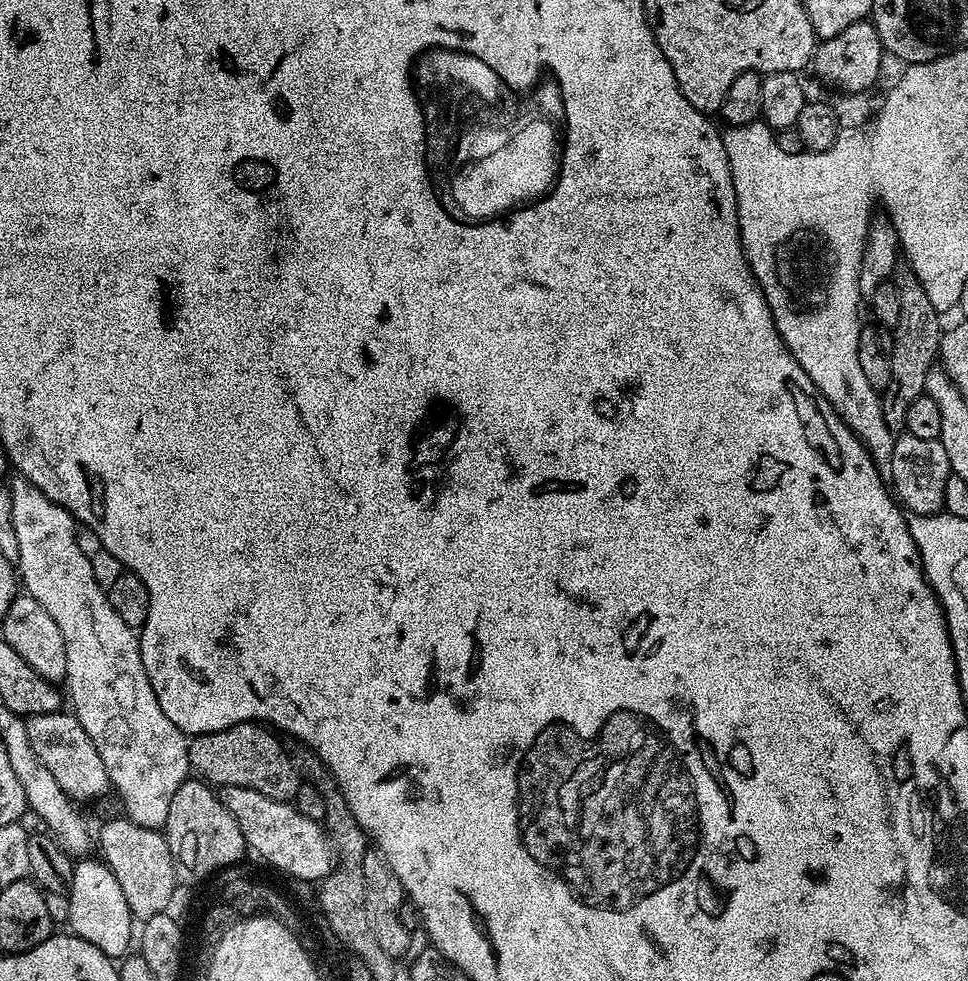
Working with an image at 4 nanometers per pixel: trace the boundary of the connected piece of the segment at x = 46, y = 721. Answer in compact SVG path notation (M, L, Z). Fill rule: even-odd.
M67 711L27 717L30 746L34 746L34 754L42 758L42 766L46 766L46 770L54 774L58 786L62 786L66 795L76 802L92 800L104 791L109 791L106 766L102 766L102 758L98 755L98 750L94 750L90 734L82 730L82 722L78 722L78 718L71 711Z

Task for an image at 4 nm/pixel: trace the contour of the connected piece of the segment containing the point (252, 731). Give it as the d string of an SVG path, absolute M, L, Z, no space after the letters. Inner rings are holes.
M260 722L235 724L226 730L194 736L188 742L188 767L199 779L213 786L246 786L246 790L258 790L258 794L266 794L266 798L288 802L295 797L302 781L294 770L287 747L282 740L280 744L279 738Z

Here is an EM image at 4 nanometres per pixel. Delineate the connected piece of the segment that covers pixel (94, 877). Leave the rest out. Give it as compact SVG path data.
M80 858L75 861L73 870L72 870L72 885L68 887L68 901L70 902L70 918L67 922L67 927L70 929L71 935L81 936L86 942L90 942L90 946L98 946L98 950L102 950L102 954L106 954L109 958L123 958L129 955L130 948L128 946L133 945L134 942L134 928L132 932L132 924L134 925L134 917L130 906L126 902L126 894L122 894L122 886L118 886L118 878L114 878L114 874L111 870L108 869L108 865L104 863L103 859L95 858Z

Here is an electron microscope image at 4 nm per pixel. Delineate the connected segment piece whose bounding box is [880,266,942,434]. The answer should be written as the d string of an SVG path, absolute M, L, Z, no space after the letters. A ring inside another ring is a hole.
M897 267L894 283L898 290L898 322L891 329L892 333L892 377L890 386L883 389L880 405L882 416L886 418L886 426L894 434L905 431L904 423L914 398L925 395L926 378L931 374L934 363L940 354L941 313L930 303L926 290L922 290L922 282L912 273L911 267Z

